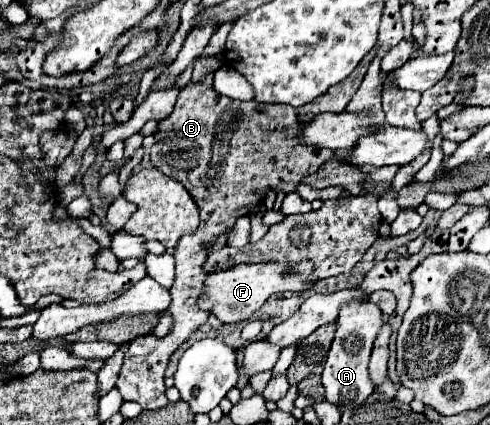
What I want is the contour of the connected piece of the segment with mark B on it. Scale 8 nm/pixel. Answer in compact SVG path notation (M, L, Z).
M375 51L363 57L359 67L355 67L347 79L331 87L327 93L323 93L323 97L299 107L297 111L287 105L265 105L223 97L213 89L213 73L205 75L199 83L187 83L179 93L175 113L171 113L167 119L161 119L159 129L153 133L155 145L151 147L151 163L163 175L183 183L183 187L199 203L201 223L193 235L185 235L175 247L175 285L169 289L173 303L167 309L167 313L173 317L171 331L165 337L141 335L125 347L125 361L117 379L117 389L125 401L135 401L143 409L161 409L169 403L165 397L163 377L169 357L209 317L209 311L201 311L197 307L197 295L201 293L207 275L201 269L207 259L203 247L233 227L237 217L249 215L255 207L259 207L269 191L295 191L307 173L311 175L319 171L319 167L335 155L331 149L297 143L297 139L291 137L291 131L297 131L293 129L297 127L293 123L297 123L297 113L299 117L303 115L305 121L325 111L341 113L361 85L373 55Z

